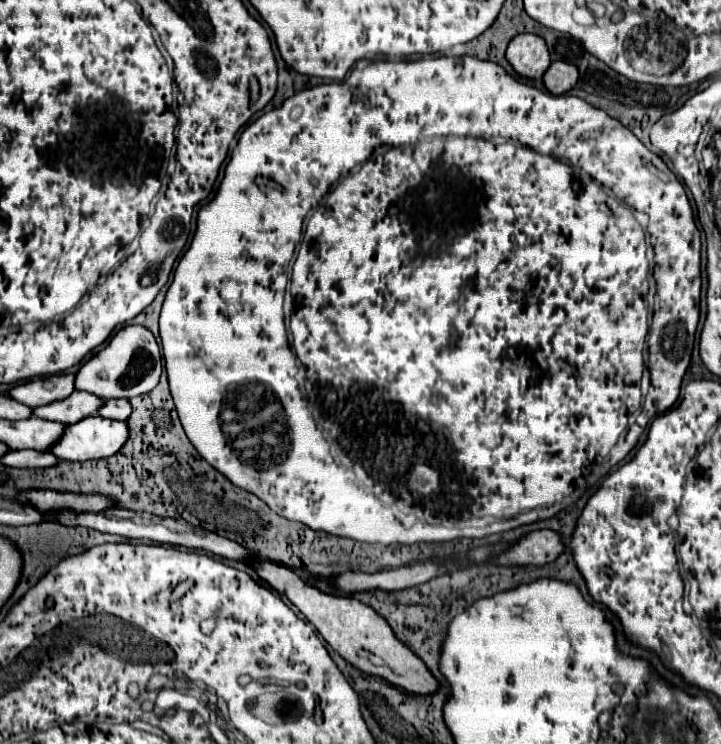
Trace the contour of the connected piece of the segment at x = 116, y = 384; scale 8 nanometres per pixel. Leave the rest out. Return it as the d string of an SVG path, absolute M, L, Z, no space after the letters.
M128 324L116 332L116 336L102 348L96 356L92 356L76 374L76 390L86 390L100 398L134 398L152 390L162 372L162 356L160 348L152 336L152 332L138 324Z

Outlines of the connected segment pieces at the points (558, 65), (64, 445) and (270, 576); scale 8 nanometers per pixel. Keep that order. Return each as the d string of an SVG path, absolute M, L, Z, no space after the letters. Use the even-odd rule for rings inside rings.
M552 62L544 74L544 86L552 94L566 94L578 82L578 68L568 62Z
M102 416L82 418L64 428L64 434L50 446L50 454L58 460L98 460L108 458L120 450L128 438L126 422L108 420Z
M258 558L256 562L252 562L252 566L262 580L266 580L276 592L284 594L308 618L308 622L312 622L316 626L316 630L332 646L334 652L338 652L346 662L350 662L358 670L362 670L370 676L378 676L378 678L390 682L392 686L398 686L398 688L402 688L406 692L414 692L414 694L432 694L438 688L438 682L426 670L424 662L402 640L396 638L390 624L380 614L376 614L376 610L372 606L368 606L356 598L326 594L326 592L318 590L316 586L308 584L306 580L302 580L290 568L278 566L264 558ZM358 650L372 652L378 658L378 662L360 658Z

